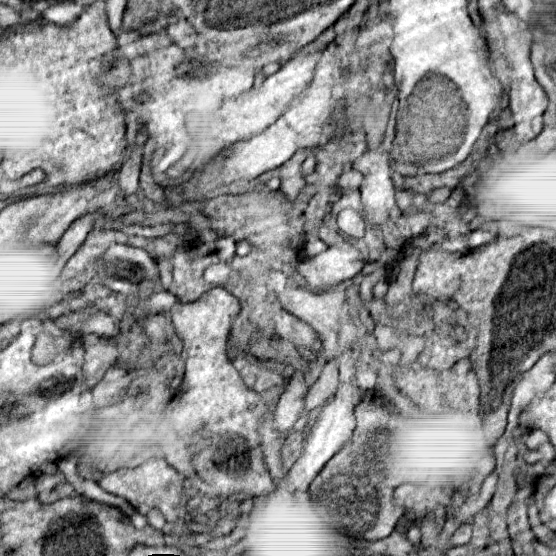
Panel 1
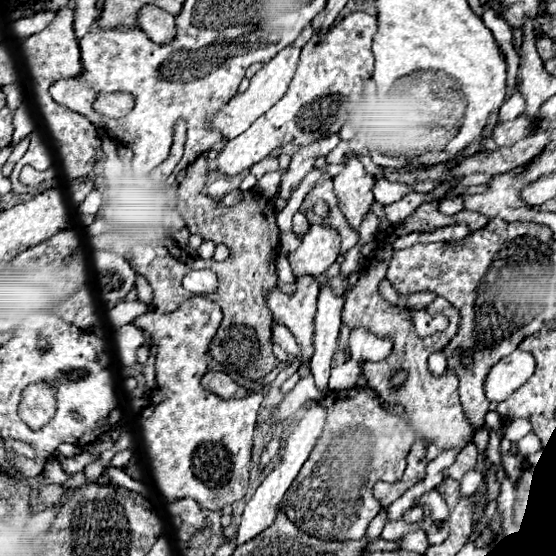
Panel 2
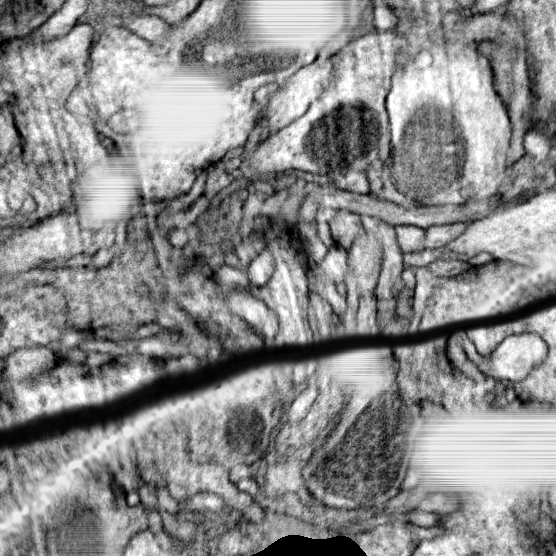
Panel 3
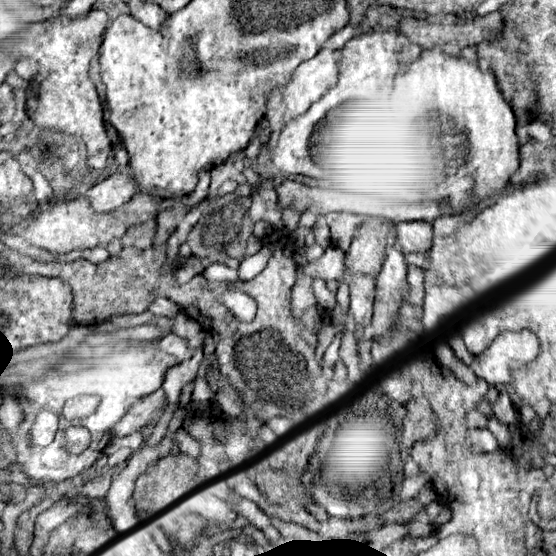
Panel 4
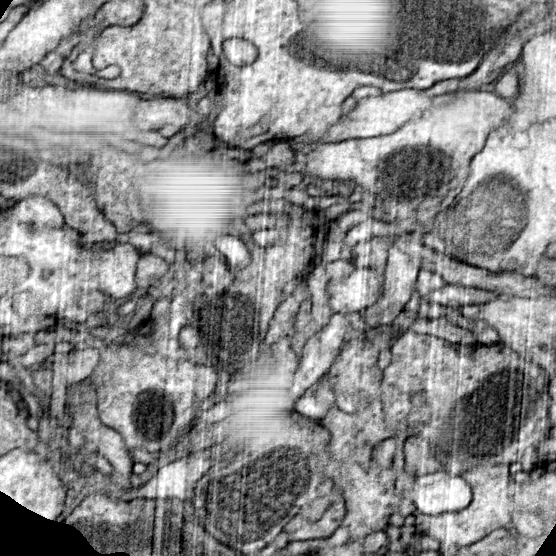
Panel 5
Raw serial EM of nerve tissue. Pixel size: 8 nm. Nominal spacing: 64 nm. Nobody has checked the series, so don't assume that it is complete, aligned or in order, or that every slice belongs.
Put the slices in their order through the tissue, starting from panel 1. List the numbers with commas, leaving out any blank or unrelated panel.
1, 2, 5, 3, 4

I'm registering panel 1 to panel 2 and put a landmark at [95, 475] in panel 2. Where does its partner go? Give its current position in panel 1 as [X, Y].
[68, 491]

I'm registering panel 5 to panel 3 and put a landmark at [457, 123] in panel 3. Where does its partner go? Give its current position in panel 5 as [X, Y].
[524, 206]

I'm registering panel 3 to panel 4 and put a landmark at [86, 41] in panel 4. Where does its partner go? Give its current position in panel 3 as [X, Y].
[70, 56]

